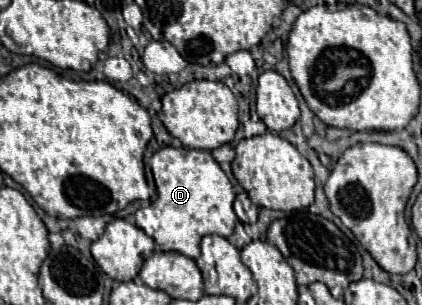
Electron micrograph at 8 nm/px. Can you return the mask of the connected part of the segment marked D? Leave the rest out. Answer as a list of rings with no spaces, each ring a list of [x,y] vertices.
[[[165,146],[153,154],[151,170],[157,184],[157,200],[135,212],[135,224],[155,240],[159,250],[179,252],[195,260],[199,258],[203,236],[231,236],[238,221],[233,212],[233,186],[209,152]]]

